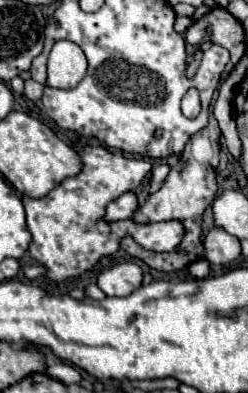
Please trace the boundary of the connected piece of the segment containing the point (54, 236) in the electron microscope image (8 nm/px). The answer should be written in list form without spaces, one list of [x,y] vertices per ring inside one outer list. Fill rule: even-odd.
[[[72,141],[72,149],[80,155],[82,171],[76,177],[64,179],[46,197],[32,199],[22,195],[26,209],[26,229],[32,235],[30,257],[36,259],[44,269],[44,277],[62,283],[70,277],[78,277],[90,271],[102,257],[118,251],[122,237],[132,237],[138,245],[148,245],[148,251],[176,251],[184,239],[182,221],[164,223],[136,223],[126,219],[110,223],[104,219],[106,205],[126,191],[134,191],[144,175],[150,173],[150,163],[124,153],[110,151],[100,145],[84,145]]]

